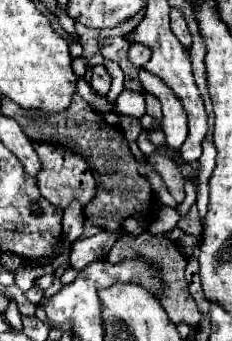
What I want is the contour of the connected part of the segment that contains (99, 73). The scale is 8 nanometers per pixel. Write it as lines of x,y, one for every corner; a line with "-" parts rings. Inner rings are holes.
95,66
93,68
93,80
91,80
91,88
99,94
99,96
105,96
111,88
111,76
107,74
105,66

